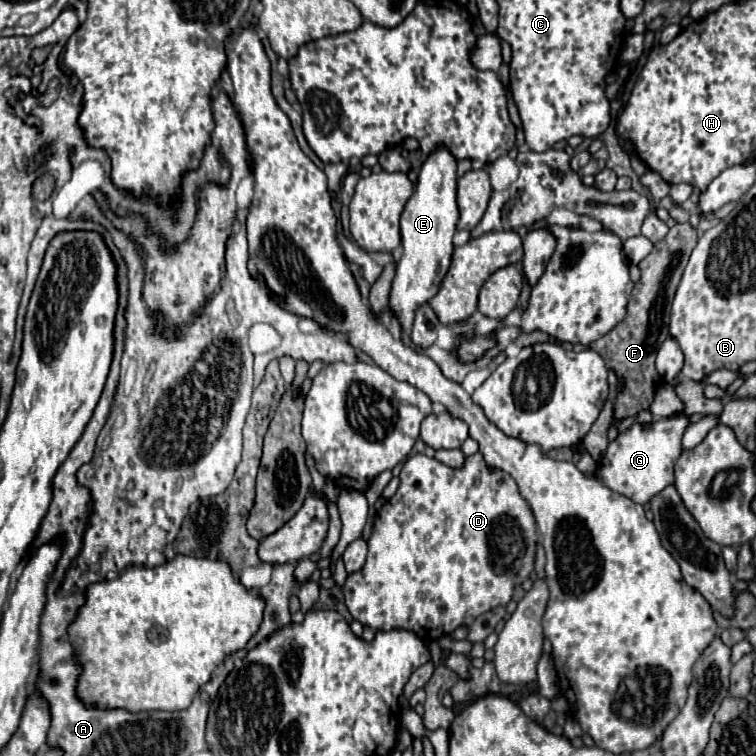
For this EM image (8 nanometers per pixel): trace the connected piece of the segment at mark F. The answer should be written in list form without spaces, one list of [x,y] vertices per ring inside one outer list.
[[[677,223],[669,229],[667,237],[659,243],[655,243],[653,251],[639,263],[641,279],[635,283],[631,301],[627,305],[627,317],[615,325],[607,335],[593,341],[589,349],[597,351],[607,369],[615,369],[619,377],[625,379],[625,387],[617,393],[615,403],[615,419],[625,419],[631,415],[637,415],[641,409],[649,409],[655,387],[659,385],[659,373],[655,369],[655,353],[661,347],[661,343],[669,337],[669,311],[675,297],[675,289],[681,281],[683,269],[687,265],[691,249],[697,245],[697,231],[691,227],[691,223]]]

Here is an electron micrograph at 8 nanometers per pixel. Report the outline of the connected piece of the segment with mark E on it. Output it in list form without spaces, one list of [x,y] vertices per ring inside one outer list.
[[[439,145],[421,165],[415,191],[401,215],[403,257],[391,287],[389,307],[397,315],[403,329],[411,329],[415,309],[427,303],[437,291],[449,269],[453,255],[453,233],[459,219],[457,209],[457,161],[445,145]]]

